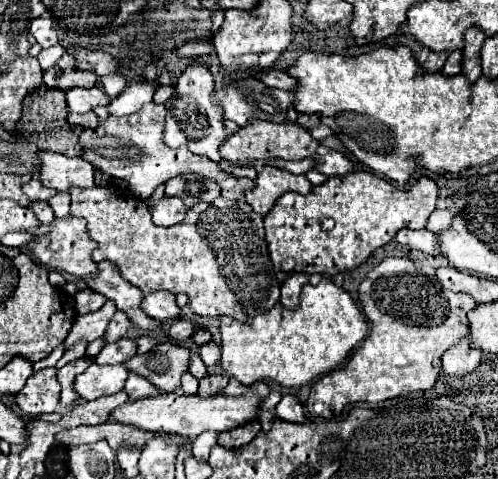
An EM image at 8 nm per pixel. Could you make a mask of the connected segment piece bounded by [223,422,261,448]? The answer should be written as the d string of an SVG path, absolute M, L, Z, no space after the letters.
M249 422L245 426L239 426L239 428L231 430L231 440L227 440L223 446L225 448L241 448L247 442L251 442L259 432L261 432L261 424L259 422Z

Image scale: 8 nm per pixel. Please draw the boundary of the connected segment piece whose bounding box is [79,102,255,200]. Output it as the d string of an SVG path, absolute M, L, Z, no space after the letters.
M149 102L145 104L139 112L131 116L109 116L107 120L101 120L95 130L83 130L79 142L85 148L83 158L97 166L101 172L113 176L113 178L123 178L131 186L131 192L147 200L153 190L159 184L165 184L167 180L179 176L179 174L197 174L201 178L213 180L221 186L221 194L229 200L241 200L247 190L253 190L255 182L249 178L235 178L227 172L223 172L217 162L193 154L187 146L179 148L169 148L163 142L163 130L165 130L165 106Z

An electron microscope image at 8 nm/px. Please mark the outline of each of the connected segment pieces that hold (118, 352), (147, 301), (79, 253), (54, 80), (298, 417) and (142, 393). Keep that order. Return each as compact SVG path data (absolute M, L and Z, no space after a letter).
M121 338L119 342L105 344L105 348L95 358L95 362L101 364L101 366L105 366L105 364L123 364L125 360L133 358L133 354L137 354L137 342L133 338Z
M165 290L145 294L141 308L155 320L175 320L181 318L181 308L175 302L175 296Z
M75 216L63 218L63 220L55 218L51 234L37 236L25 248L33 254L33 258L39 264L43 264L43 266L47 266L51 270L67 272L67 274L73 274L77 278L89 278L93 274L97 274L97 264L91 258L93 250L97 248L97 242L93 242L93 240L87 238L87 228L85 228L85 220L83 218L75 218Z
M63 54L57 64L53 64L43 74L43 84L47 88L59 88L59 90L71 90L75 86L79 88L93 88L97 84L97 76L87 70L79 70L77 62L71 54Z
M283 396L281 402L277 404L275 416L277 416L279 420L285 420L285 422L295 422L295 424L305 422L303 404L301 404L295 396Z
M129 374L127 382L125 382L125 392L129 394L129 400L135 400L135 398L149 398L153 394L161 394L151 382L147 382L145 378L137 376L137 374Z

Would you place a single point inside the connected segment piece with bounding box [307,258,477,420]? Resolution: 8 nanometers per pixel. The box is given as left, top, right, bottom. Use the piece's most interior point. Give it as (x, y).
(413, 319)

